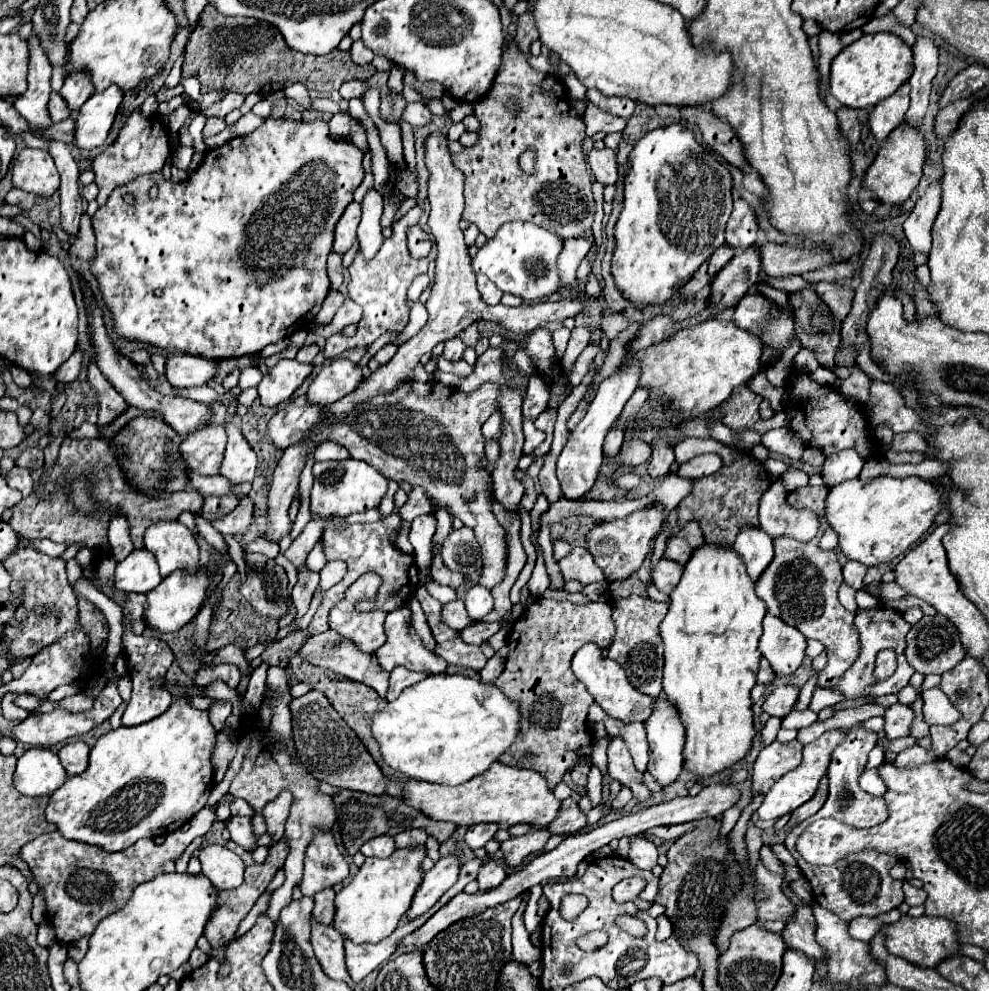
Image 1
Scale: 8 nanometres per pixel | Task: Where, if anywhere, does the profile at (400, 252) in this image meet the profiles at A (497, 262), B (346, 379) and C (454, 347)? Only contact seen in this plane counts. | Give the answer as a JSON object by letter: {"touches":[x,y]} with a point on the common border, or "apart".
{"A":"apart","B":{"touches":[333,358]},"C":"apart"}

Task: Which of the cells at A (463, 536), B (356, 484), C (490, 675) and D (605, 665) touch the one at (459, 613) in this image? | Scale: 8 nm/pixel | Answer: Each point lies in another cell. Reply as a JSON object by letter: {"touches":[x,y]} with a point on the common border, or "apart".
{"A":"apart","B":"apart","C":"apart","D":"apart"}

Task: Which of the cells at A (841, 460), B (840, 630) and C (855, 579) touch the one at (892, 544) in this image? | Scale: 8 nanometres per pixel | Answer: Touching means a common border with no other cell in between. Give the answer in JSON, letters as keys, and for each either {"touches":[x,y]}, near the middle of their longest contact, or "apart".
{"A":{"touches":[843,481]},"B":{"touches":[825,510]},"C":{"touches":[858,561]}}

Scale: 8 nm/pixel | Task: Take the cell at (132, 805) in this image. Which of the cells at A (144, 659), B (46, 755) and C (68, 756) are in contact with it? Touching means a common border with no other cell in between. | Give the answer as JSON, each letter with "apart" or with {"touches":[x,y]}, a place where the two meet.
{"A":{"touches":[149,720]},"B":{"touches":[59,787]},"C":{"touches":[86,767]}}

